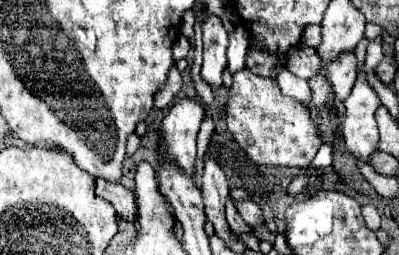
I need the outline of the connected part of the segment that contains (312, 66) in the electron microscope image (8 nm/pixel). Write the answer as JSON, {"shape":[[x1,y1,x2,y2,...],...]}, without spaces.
{"shape":[[293,46,287,54,287,68,289,72,293,72,295,76,301,76,301,78,309,78,311,74,315,74,321,66,319,62,319,56,315,54,315,48,309,48,309,46]]}

